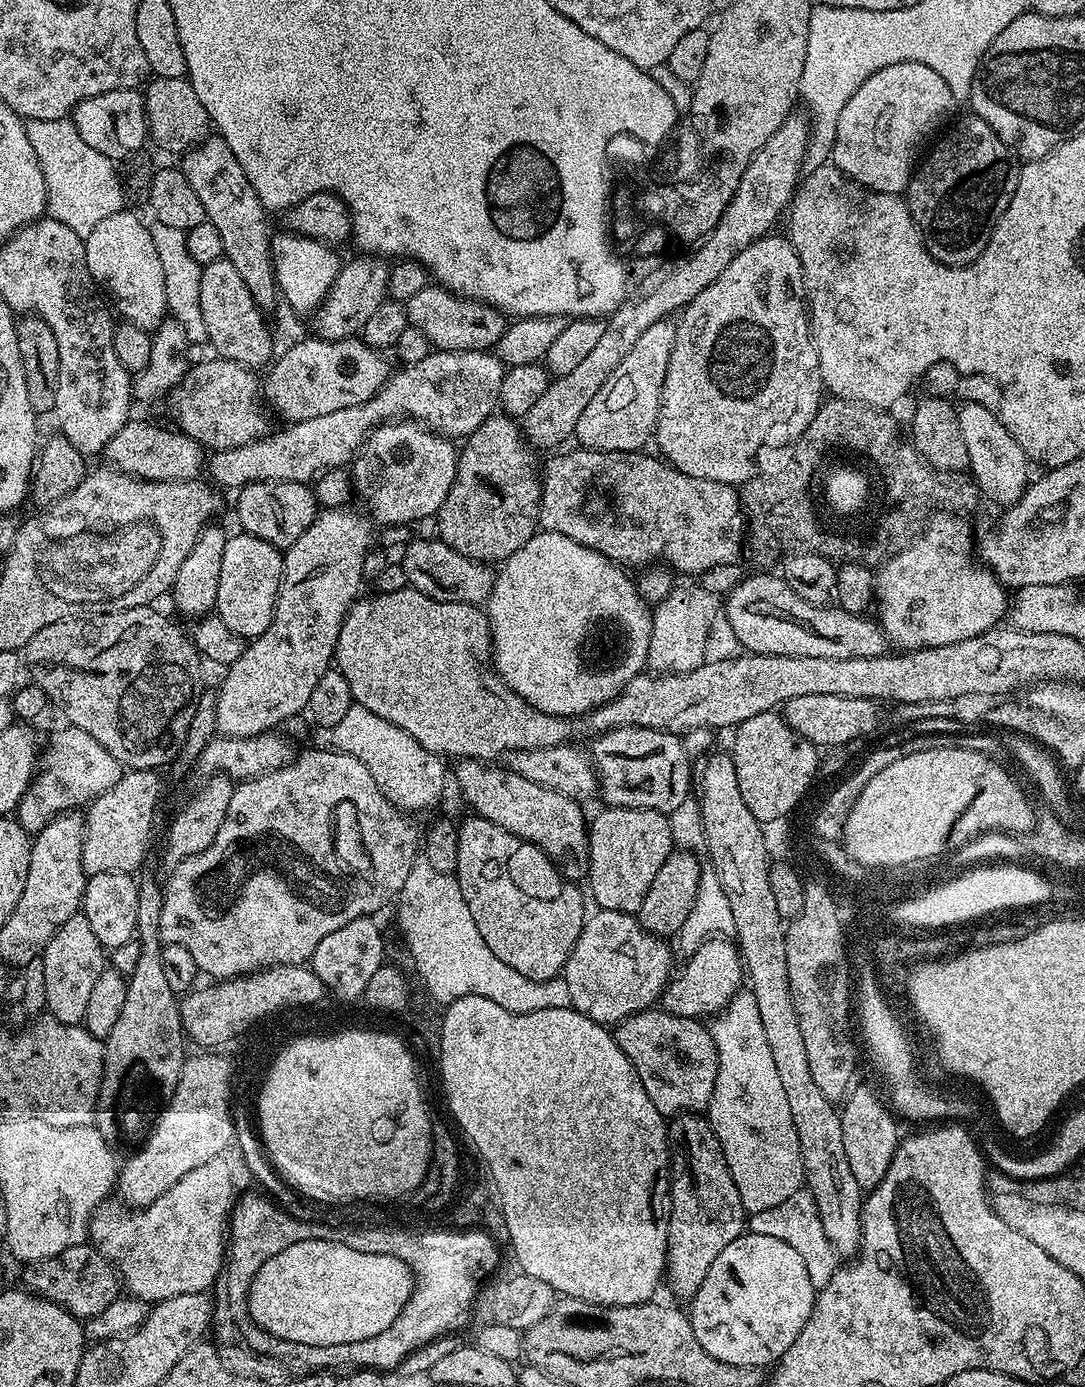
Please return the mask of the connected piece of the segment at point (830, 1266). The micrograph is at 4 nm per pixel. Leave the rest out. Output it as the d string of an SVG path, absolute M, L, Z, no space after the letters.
M801 1190L790 1194L786 1202L778 1202L778 1206L770 1206L770 1210L758 1210L751 1213L746 1220L747 1231L754 1234L766 1234L766 1238L778 1238L778 1242L786 1242L802 1258L806 1266L806 1274L810 1274L812 1287L819 1290L834 1278L838 1267L838 1257L834 1246L830 1246L830 1238L826 1238L826 1230L822 1230L822 1218L818 1214L818 1206L812 1193Z

